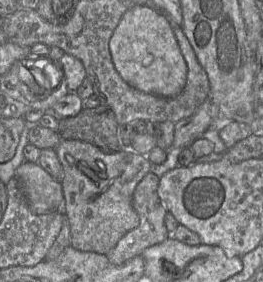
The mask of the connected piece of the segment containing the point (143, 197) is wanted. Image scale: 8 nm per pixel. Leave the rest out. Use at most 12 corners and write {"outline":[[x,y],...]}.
{"outline":[[160,177],[137,184],[133,207],[140,223],[106,254],[122,265],[170,236]]}

